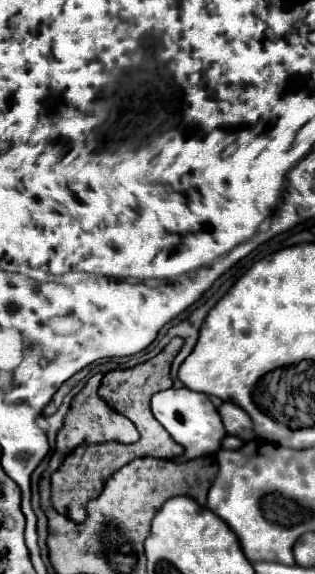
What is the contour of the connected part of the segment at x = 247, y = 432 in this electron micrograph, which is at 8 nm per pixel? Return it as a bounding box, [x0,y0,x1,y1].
[218,401,254,441]

